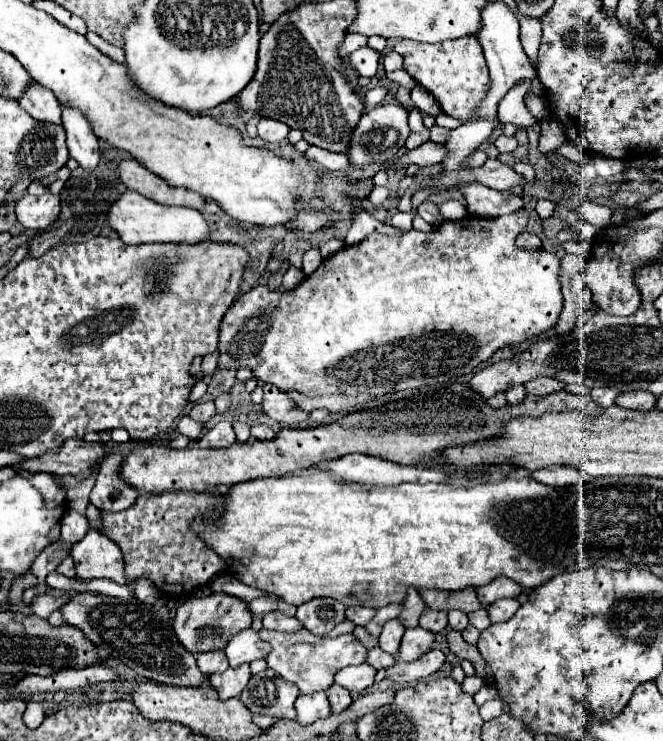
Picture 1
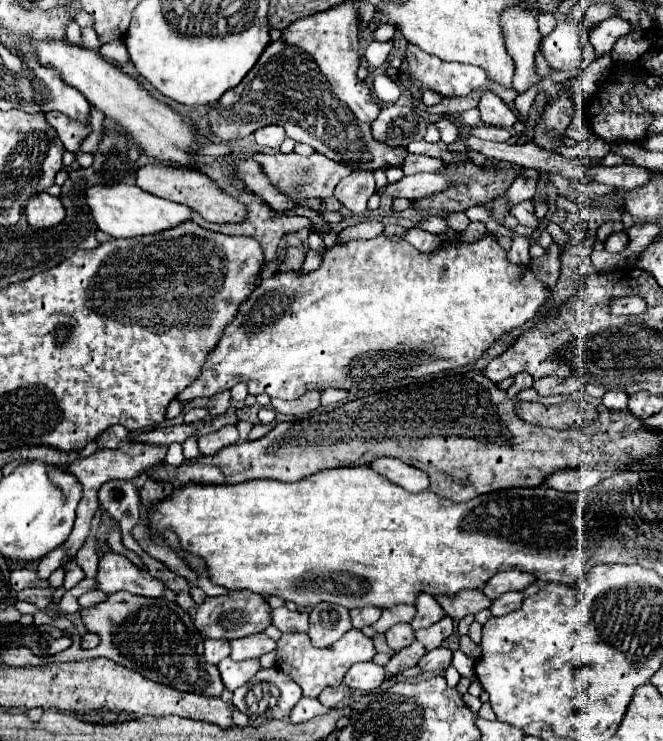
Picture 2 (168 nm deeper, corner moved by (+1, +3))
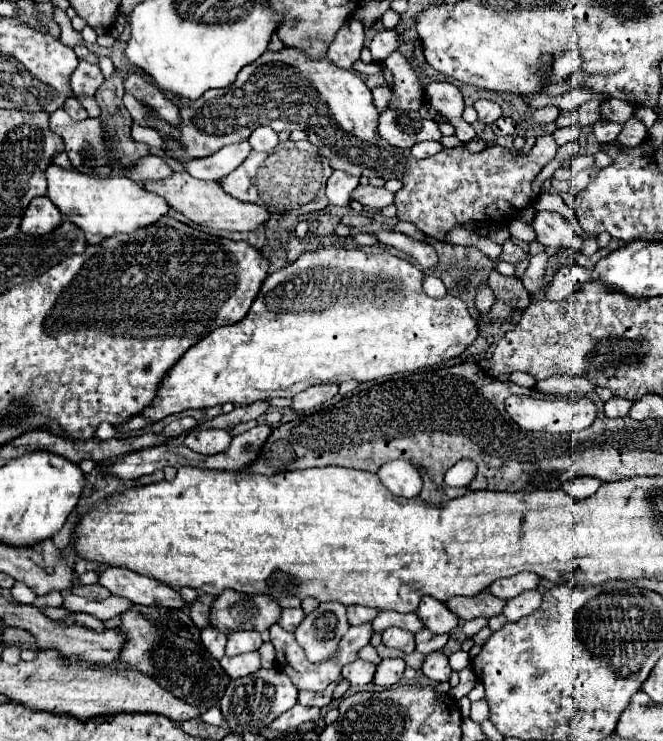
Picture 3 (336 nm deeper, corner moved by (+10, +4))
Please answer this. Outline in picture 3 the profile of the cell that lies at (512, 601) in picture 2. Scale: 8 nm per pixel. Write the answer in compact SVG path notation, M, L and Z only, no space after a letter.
M523 591L521 595L505 601L503 615L507 621L519 621L525 615L531 615L541 605L541 593L539 591Z

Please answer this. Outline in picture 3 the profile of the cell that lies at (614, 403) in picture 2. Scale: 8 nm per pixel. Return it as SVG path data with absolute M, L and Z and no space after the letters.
M611 397L609 401L605 401L603 411L609 417L625 417L627 411L629 411L629 407L631 407L631 401L621 399L621 397Z

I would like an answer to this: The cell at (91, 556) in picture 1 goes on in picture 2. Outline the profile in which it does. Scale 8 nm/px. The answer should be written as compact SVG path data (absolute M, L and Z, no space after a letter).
M108 552L104 558L100 558L96 582L98 588L106 594L124 590L136 596L162 598L166 590L166 586L160 580L156 580L146 570L134 566L128 558L116 552Z

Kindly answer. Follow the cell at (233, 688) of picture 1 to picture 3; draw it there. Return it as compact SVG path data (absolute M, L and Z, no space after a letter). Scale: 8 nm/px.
M251 651L251 653L245 653L245 655L237 655L237 657L227 657L223 655L219 659L221 667L225 669L225 673L231 677L231 679L239 679L239 677L245 677L245 675L251 675L253 671L257 671L261 667L259 663L259 653L257 651Z

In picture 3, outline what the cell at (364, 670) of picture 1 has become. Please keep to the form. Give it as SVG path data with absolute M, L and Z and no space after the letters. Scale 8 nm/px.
M361 659L345 665L343 671L341 671L341 677L345 681L349 681L351 687L369 685L373 681L373 675L375 675L375 665L367 663L367 661L361 661Z

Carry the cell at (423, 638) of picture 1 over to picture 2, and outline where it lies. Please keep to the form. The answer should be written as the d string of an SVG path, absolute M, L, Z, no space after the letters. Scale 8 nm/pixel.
M416 640L412 646L400 650L398 654L394 654L394 656L390 658L390 662L386 664L386 670L388 670L390 676L398 676L398 674L402 674L404 670L416 666L418 660L420 660L424 654L426 654L426 650L424 650L422 644L418 644L418 640Z

